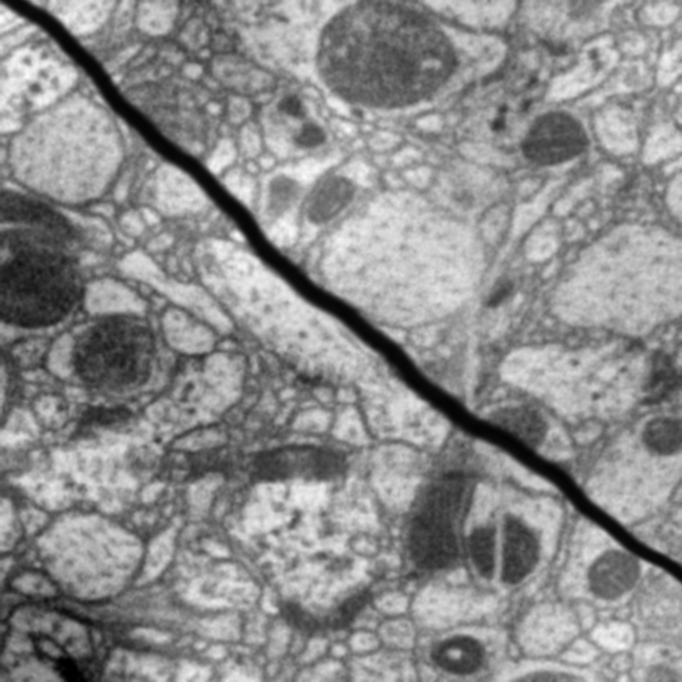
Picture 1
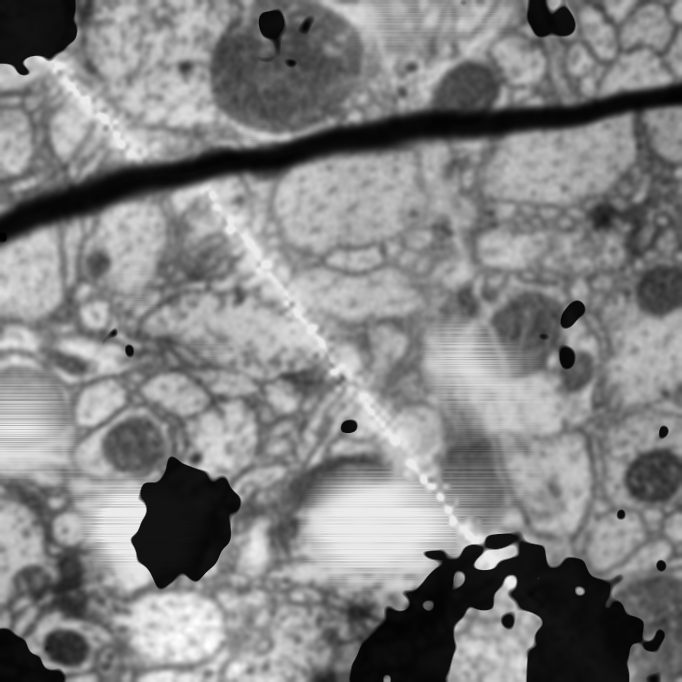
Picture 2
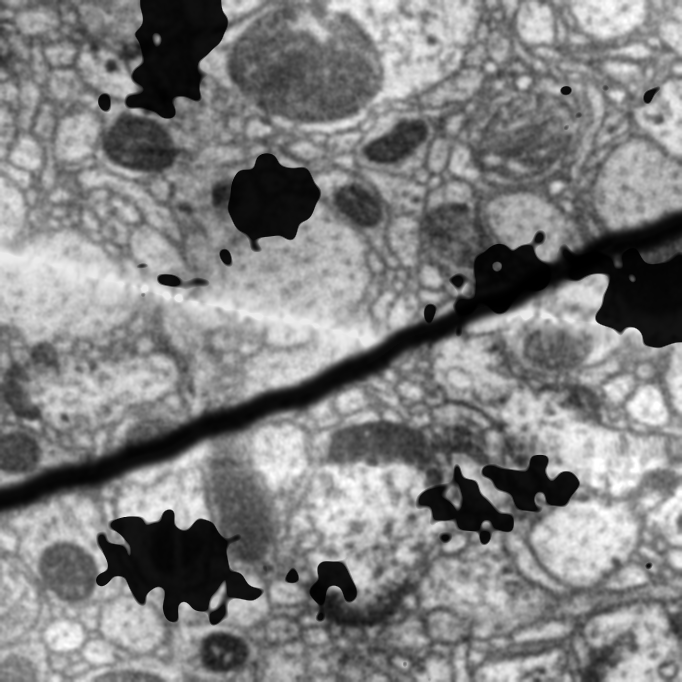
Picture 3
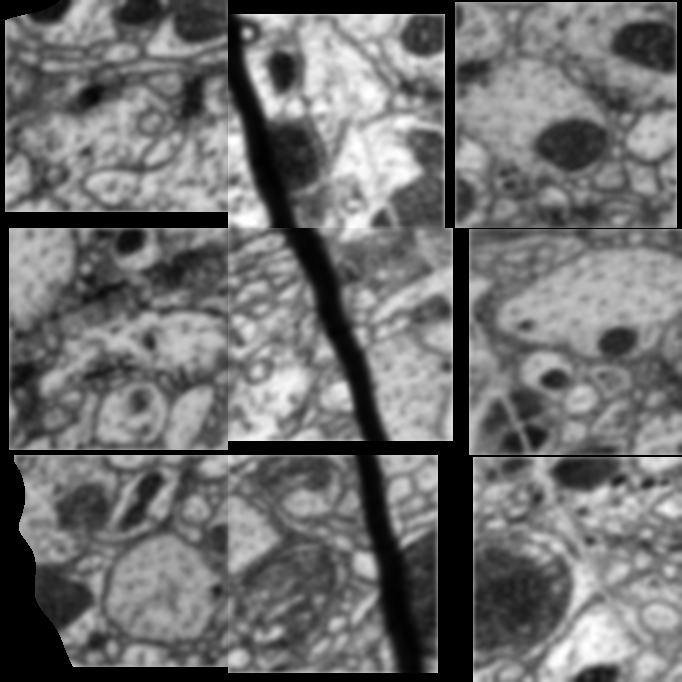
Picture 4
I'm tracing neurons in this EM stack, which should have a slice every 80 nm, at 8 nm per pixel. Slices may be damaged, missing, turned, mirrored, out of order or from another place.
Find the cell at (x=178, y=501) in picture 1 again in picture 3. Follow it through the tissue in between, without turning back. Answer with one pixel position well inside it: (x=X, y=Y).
(x=518, y=548)

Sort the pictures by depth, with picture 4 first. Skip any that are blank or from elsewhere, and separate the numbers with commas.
4, 2, 3, 1

